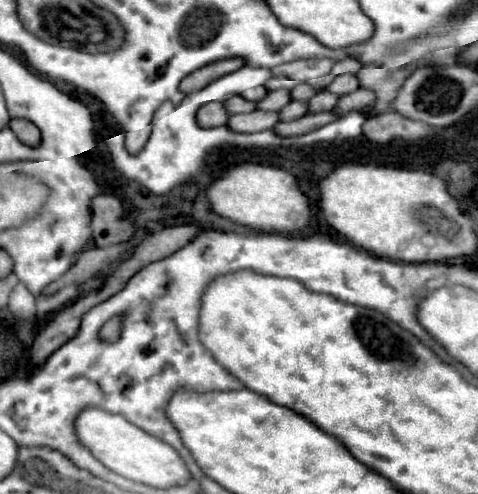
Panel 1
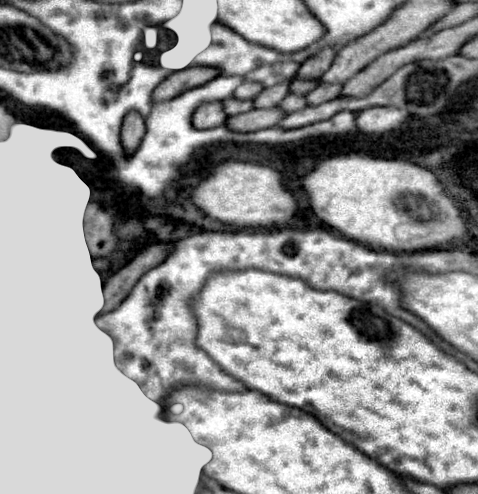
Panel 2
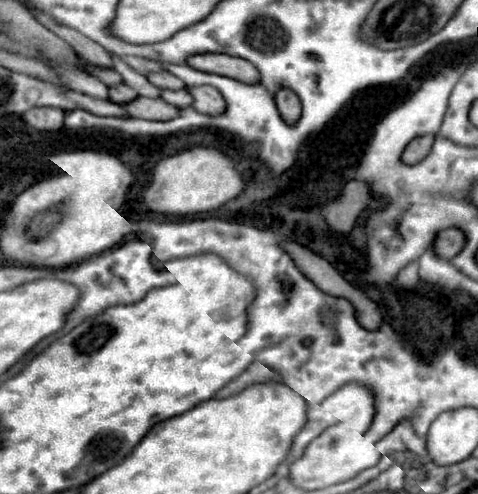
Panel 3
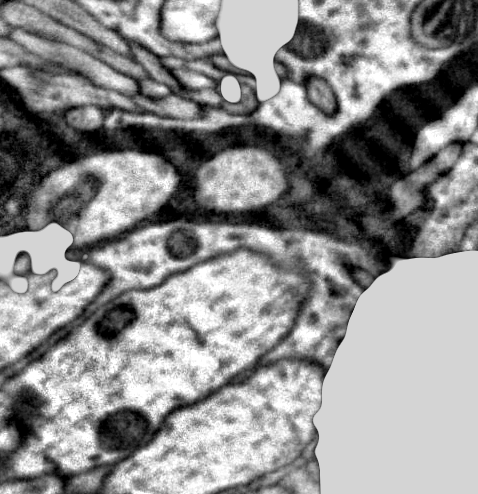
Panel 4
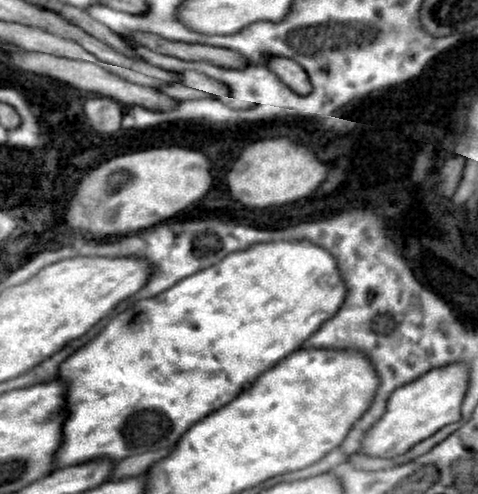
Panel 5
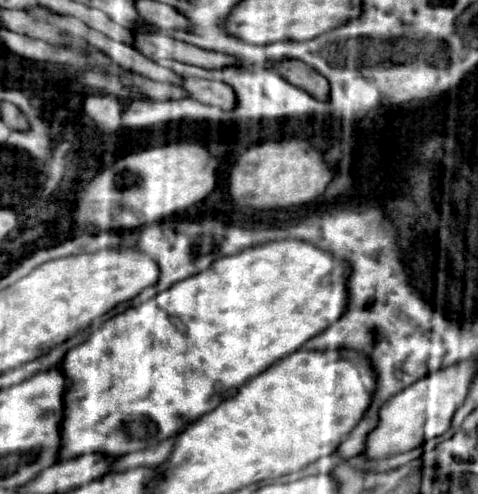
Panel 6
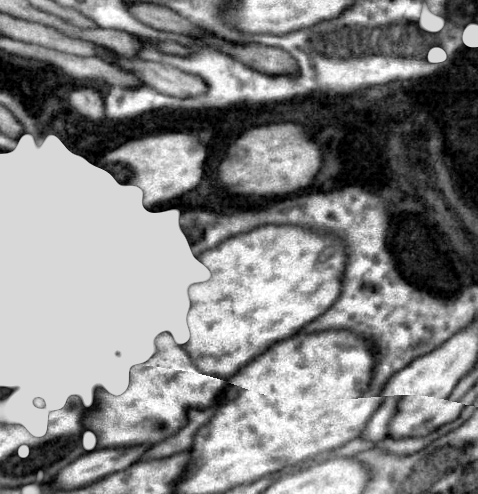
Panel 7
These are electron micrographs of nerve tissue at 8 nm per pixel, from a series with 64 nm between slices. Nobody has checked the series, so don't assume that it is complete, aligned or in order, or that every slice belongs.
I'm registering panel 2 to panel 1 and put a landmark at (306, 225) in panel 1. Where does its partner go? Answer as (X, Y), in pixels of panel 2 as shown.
(304, 223)

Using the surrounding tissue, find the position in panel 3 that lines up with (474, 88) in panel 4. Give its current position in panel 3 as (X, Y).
(438, 86)

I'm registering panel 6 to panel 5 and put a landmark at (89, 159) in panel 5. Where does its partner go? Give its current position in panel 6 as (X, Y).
(85, 159)

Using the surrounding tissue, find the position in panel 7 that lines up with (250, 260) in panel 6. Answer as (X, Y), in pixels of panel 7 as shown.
(233, 251)

